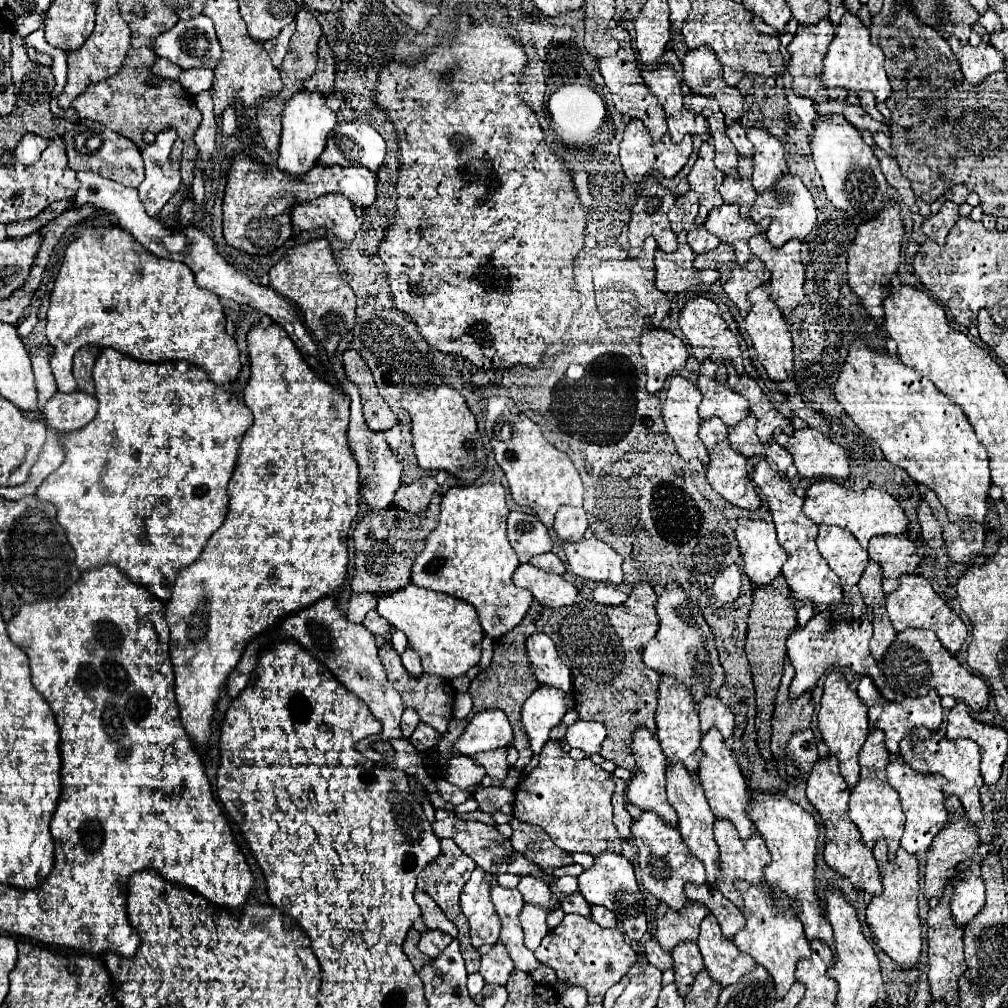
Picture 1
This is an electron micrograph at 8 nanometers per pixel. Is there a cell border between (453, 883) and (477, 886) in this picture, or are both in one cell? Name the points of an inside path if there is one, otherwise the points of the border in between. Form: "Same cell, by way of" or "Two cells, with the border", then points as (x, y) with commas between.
Two cells, with the border (472, 944), (469, 920), (462, 912), (460, 896), (466, 882), (468, 882), (472, 872), (477, 867)

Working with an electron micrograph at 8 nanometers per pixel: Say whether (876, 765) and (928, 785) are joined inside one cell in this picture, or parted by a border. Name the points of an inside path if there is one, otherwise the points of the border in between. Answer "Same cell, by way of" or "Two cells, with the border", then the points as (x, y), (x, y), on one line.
Two cells, with the border (893, 757), (886, 768), (886, 778), (890, 786), (899, 794), (900, 804), (905, 814), (905, 828), (900, 840), (901, 847)

